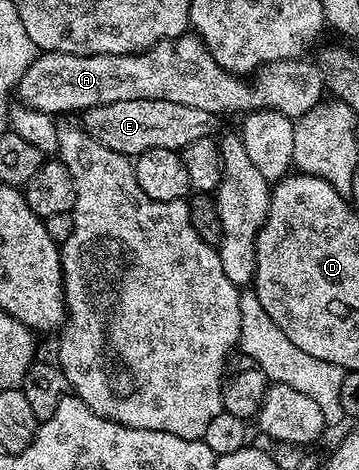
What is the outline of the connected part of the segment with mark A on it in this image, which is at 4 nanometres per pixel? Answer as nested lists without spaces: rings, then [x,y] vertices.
[[[187,34],[174,40],[161,40],[143,52],[136,54],[60,54],[59,52],[42,52],[34,59],[32,66],[24,70],[18,79],[16,94],[27,108],[35,108],[41,112],[59,114],[58,112],[75,112],[81,114],[87,108],[95,108],[101,104],[115,104],[129,100],[163,100],[164,102],[180,102],[180,106],[196,106],[199,110],[208,110],[212,114],[218,112],[247,112],[260,108],[271,108],[280,114],[297,118],[302,116],[318,103],[323,101],[326,90],[321,68],[306,58],[277,60],[257,69],[254,74],[256,84],[250,84],[239,75],[222,68],[205,44],[197,35]]]

